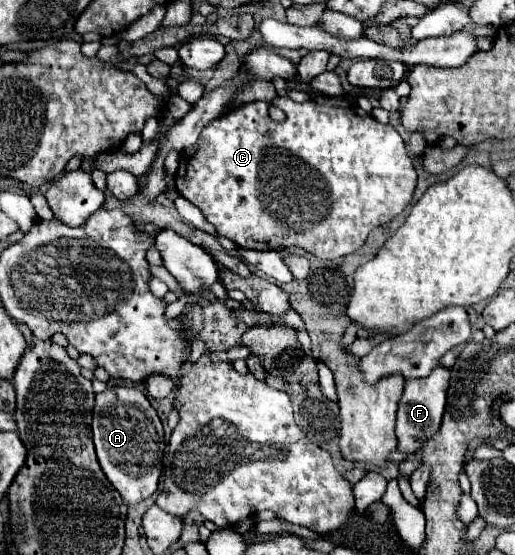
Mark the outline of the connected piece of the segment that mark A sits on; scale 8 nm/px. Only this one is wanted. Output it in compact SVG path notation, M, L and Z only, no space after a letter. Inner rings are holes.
M112 387L96 395L92 435L100 467L126 503L140 503L158 489L164 457L162 423L148 397L136 387Z

